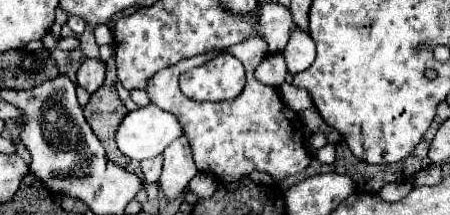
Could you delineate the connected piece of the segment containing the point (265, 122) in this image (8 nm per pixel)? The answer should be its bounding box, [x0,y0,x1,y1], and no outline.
[147,37,311,183]

